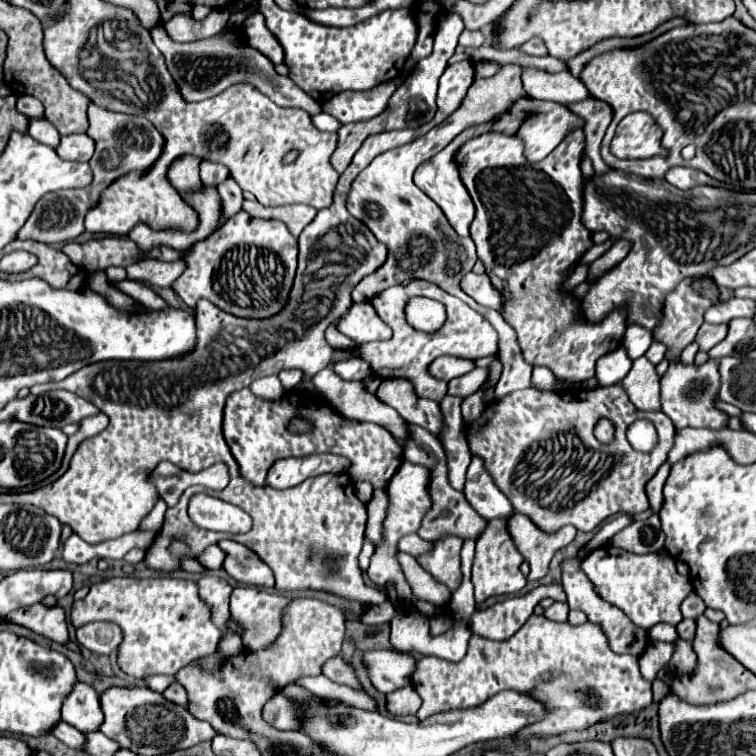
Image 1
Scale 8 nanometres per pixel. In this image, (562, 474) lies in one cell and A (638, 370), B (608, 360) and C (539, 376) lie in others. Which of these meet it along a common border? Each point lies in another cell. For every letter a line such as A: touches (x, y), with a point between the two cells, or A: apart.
A: touches (634, 404)
B: touches (610, 385)
C: touches (544, 390)

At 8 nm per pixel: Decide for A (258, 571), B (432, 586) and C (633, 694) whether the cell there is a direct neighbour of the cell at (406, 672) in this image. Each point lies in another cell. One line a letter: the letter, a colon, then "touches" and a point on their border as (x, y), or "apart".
A: apart
B: apart
C: touches (413, 673)

